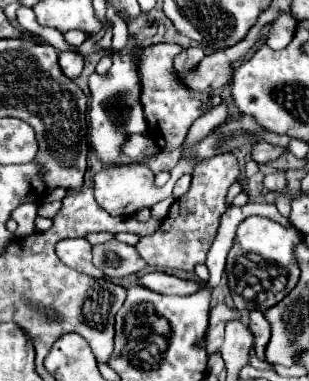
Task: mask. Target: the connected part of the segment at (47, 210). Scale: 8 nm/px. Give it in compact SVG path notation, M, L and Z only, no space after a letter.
M54 201L54 203L40 203L38 205L38 215L40 217L48 217L48 219L54 219L60 211L60 201Z

